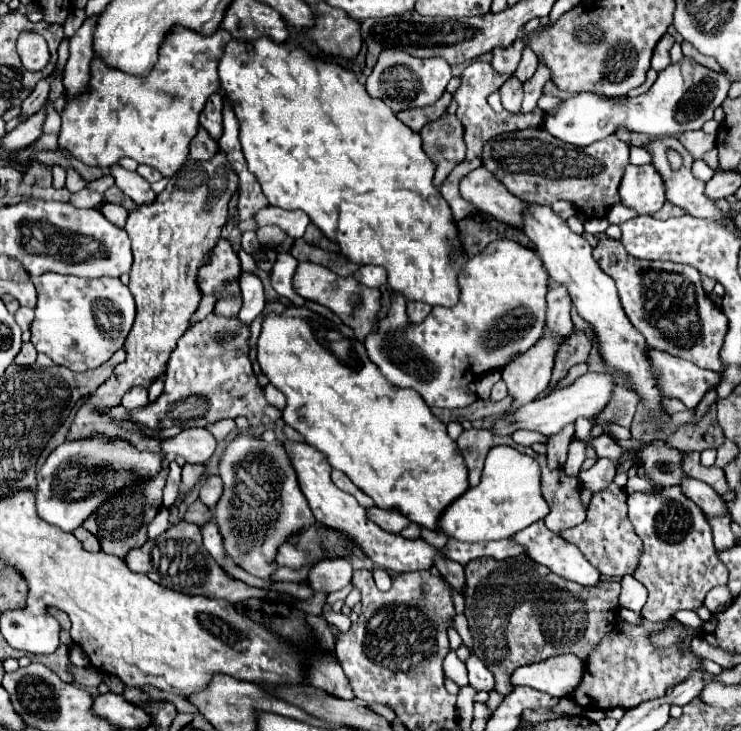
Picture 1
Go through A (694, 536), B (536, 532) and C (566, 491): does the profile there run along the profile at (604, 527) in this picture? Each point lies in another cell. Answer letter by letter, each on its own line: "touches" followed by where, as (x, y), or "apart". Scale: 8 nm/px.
A: touches (635, 532)
B: touches (582, 553)
C: touches (577, 525)

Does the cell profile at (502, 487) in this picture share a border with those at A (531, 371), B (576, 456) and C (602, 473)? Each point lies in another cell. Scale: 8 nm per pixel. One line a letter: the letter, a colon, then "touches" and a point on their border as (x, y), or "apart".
A: apart
B: apart
C: apart

